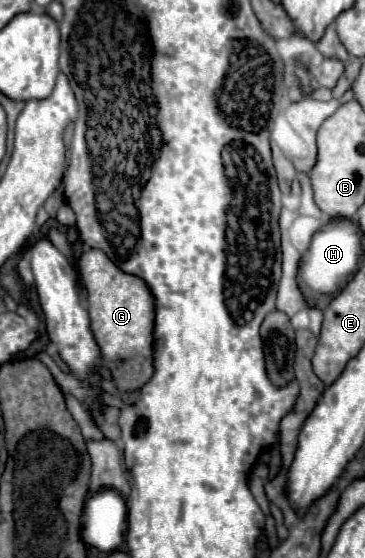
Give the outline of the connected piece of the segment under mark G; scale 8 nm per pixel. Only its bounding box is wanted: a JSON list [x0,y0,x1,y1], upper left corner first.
[78,249,154,391]

